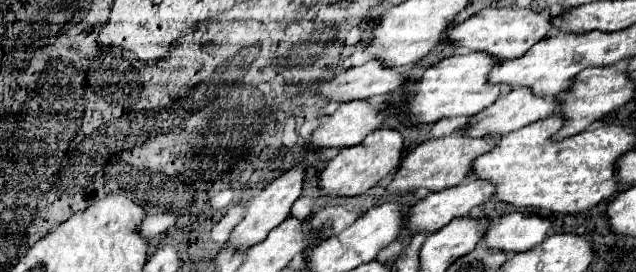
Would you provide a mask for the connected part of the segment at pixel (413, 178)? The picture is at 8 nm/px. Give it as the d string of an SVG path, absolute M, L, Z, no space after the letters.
M458 128L448 136L442 138L432 138L422 144L418 144L400 164L396 170L394 178L388 182L388 192L390 194L400 194L406 190L416 190L416 188L428 188L432 192L444 190L458 186L462 182L470 180L470 164L482 156L482 152L490 152L494 146L494 136L484 136L484 138L472 138L468 134L468 128Z

